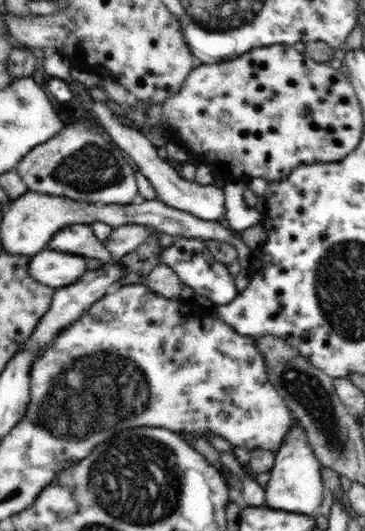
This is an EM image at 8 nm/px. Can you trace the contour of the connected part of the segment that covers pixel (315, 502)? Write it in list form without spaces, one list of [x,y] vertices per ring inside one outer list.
[[[295,420],[289,429],[289,434],[280,451],[276,453],[274,466],[269,473],[271,476],[265,488],[264,506],[307,515],[314,514],[314,510],[320,508],[326,490],[322,481],[321,466],[298,421]]]

